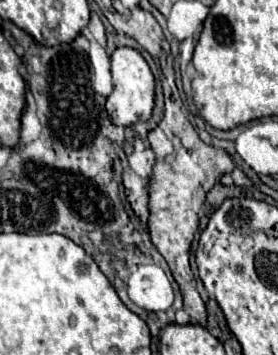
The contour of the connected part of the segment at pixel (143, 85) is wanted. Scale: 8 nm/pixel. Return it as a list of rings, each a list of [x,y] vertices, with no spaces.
[[[129,46],[115,48],[111,54],[111,74],[113,74],[113,86],[115,86],[115,90],[107,98],[107,112],[111,122],[119,126],[129,126],[139,120],[147,120],[151,116],[153,100],[155,100],[155,78],[145,58],[135,48],[129,48]]]

